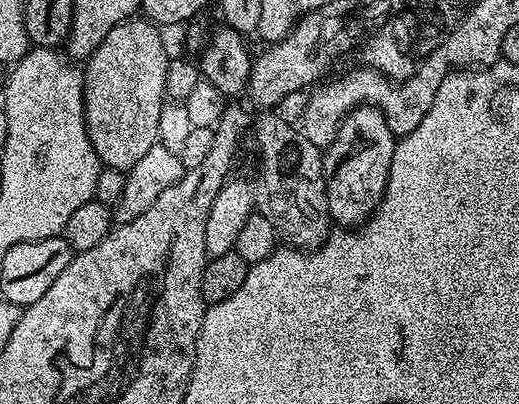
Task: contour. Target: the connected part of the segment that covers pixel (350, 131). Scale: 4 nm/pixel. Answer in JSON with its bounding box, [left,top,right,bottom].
[322,105,397,229]

